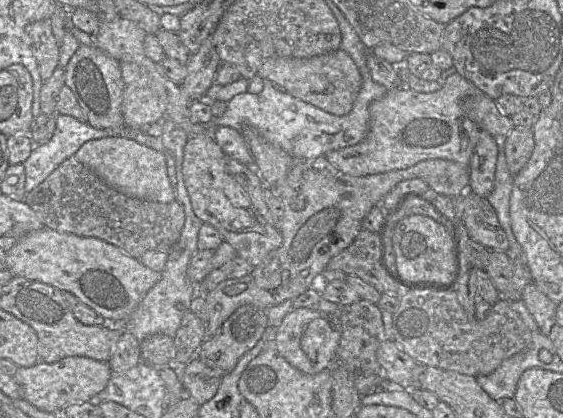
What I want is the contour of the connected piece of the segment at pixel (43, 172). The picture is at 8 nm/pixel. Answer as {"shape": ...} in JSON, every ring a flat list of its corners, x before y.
{"shape":[[55,114,56,129,52,138,41,144,35,145,30,156,23,163,25,169,25,191,29,193,41,182,43,182,64,160,74,156,78,149,87,141,105,137,124,137,134,140,142,145,153,148,164,153,162,137,150,136,147,132,133,129,128,126,109,129,96,129,89,123,78,121,73,116]]}

